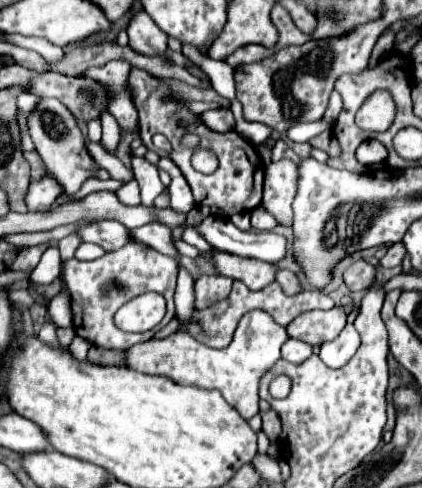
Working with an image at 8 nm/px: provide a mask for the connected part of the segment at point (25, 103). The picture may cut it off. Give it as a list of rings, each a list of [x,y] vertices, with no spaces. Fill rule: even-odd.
[[[20,94],[18,98],[16,98],[16,106],[18,106],[18,110],[20,112],[24,112],[24,114],[28,114],[30,110],[34,110],[34,106],[38,104],[38,98],[34,96],[34,94]]]

